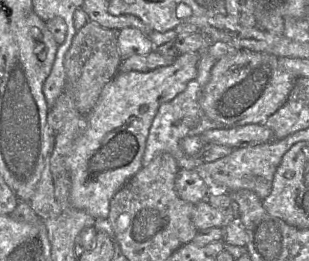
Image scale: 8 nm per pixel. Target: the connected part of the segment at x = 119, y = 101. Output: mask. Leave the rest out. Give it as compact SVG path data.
M185 53L180 54L175 58L173 64L165 67L160 67L149 72L138 72L138 71L129 71L129 72L118 72L103 88L99 99L90 113L86 114L84 117L84 126L77 138L73 142L70 152L68 153L65 161L65 167L68 171L71 188L69 200L73 207L83 210L91 215L95 220L98 219L107 219L110 210L110 201L114 195L143 167L143 155L146 148L146 141L149 134L152 121L156 116L159 107L166 102L174 99L178 94L185 90L187 84L197 76L197 64L200 59L199 53Z

